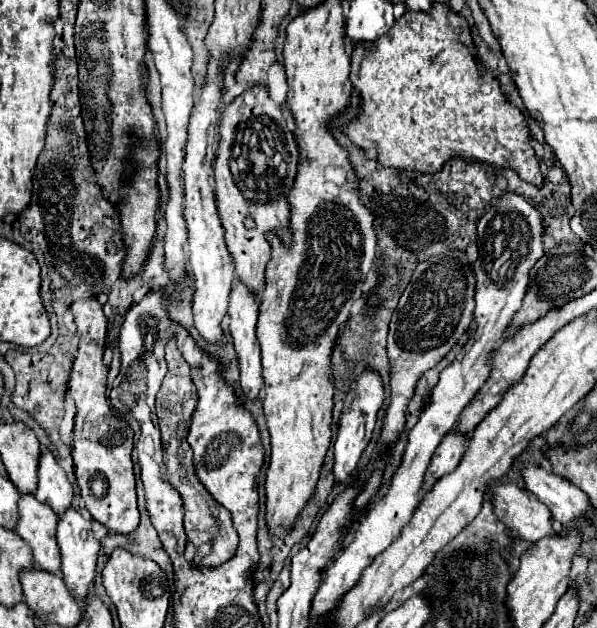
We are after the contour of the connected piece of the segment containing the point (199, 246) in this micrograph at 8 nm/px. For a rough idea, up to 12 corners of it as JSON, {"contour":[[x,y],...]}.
{"contour":[[210,72],[188,126],[184,220],[196,278],[194,324],[222,344],[234,280],[212,190],[216,108]]}

